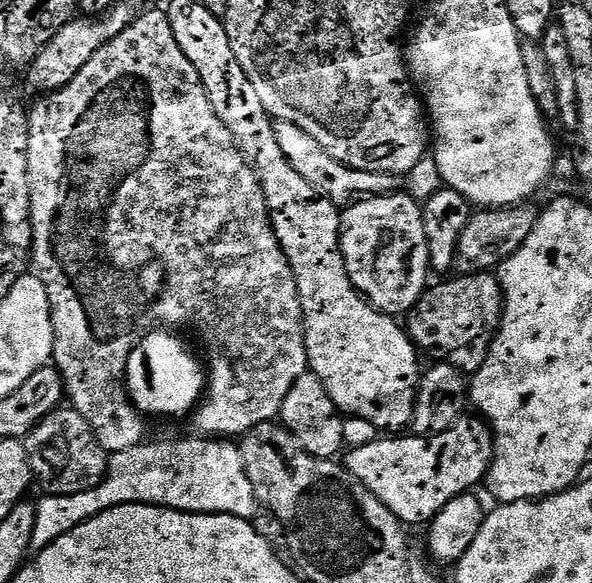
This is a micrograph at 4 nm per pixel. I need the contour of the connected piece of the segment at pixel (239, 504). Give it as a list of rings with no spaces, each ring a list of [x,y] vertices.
[[[220,438],[196,439],[200,440],[180,440],[169,448],[163,448],[163,443],[156,442],[151,446],[113,452],[108,461],[108,471],[98,486],[69,496],[41,495],[36,504],[32,548],[45,548],[90,517],[123,504],[156,504],[160,508],[176,508],[180,512],[226,514],[255,521],[258,509],[256,491],[254,486],[250,486],[239,447]]]

